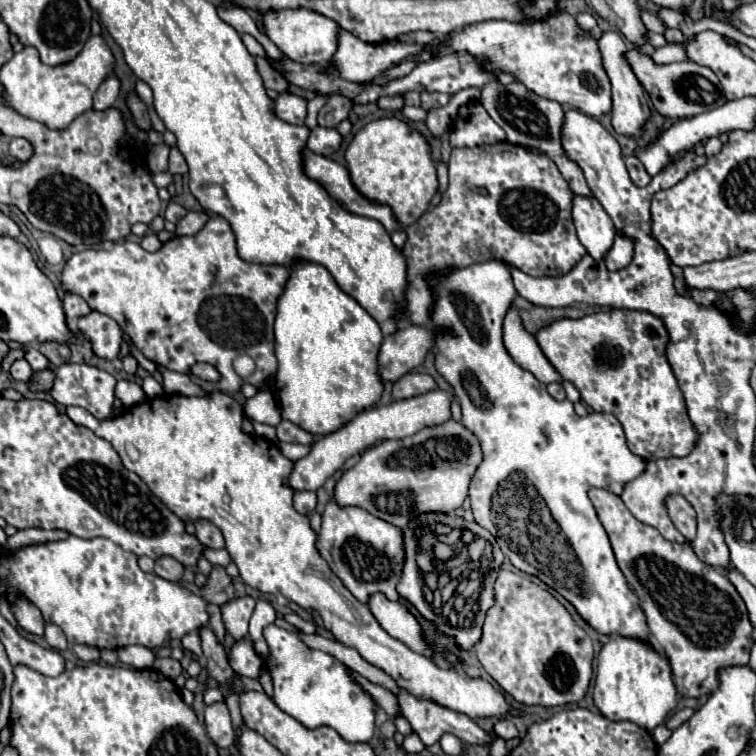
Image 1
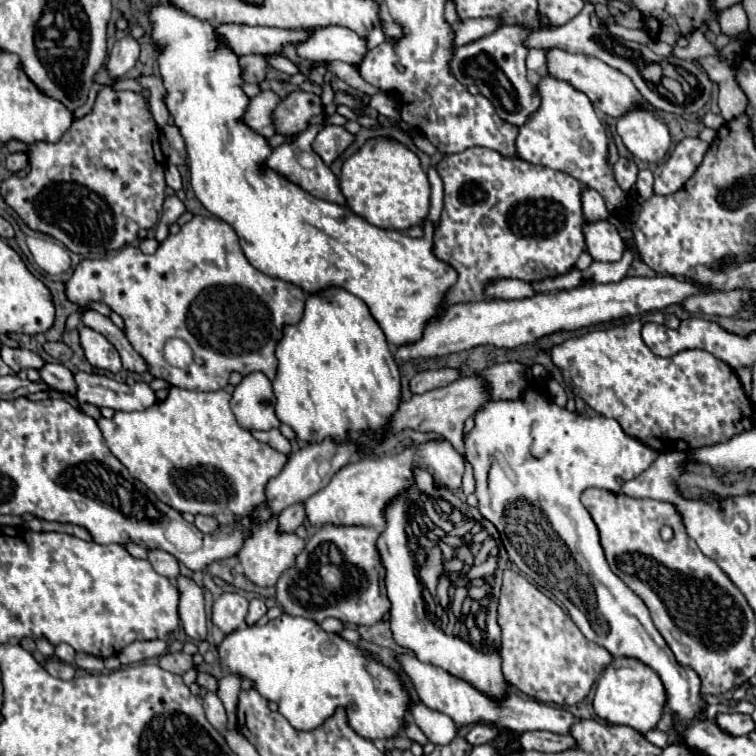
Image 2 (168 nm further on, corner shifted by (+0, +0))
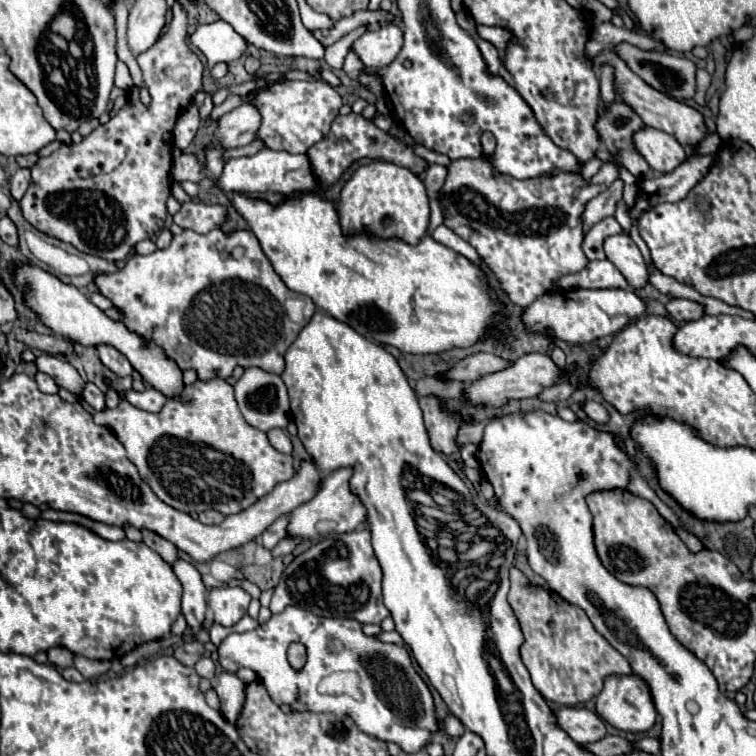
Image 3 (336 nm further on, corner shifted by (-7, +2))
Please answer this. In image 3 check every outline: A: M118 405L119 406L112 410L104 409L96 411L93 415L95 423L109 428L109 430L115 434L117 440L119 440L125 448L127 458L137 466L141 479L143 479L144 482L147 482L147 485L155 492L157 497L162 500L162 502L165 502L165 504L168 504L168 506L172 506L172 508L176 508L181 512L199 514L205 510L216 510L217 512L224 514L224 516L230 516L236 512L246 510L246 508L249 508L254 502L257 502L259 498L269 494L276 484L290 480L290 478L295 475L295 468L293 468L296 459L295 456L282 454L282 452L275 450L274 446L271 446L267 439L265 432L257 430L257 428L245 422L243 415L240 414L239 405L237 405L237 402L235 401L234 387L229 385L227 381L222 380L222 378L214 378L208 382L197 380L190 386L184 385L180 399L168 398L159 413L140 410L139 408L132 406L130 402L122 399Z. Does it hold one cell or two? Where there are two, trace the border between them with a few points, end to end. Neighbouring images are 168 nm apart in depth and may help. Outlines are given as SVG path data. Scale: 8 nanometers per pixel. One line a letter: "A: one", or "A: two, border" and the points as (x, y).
A: one

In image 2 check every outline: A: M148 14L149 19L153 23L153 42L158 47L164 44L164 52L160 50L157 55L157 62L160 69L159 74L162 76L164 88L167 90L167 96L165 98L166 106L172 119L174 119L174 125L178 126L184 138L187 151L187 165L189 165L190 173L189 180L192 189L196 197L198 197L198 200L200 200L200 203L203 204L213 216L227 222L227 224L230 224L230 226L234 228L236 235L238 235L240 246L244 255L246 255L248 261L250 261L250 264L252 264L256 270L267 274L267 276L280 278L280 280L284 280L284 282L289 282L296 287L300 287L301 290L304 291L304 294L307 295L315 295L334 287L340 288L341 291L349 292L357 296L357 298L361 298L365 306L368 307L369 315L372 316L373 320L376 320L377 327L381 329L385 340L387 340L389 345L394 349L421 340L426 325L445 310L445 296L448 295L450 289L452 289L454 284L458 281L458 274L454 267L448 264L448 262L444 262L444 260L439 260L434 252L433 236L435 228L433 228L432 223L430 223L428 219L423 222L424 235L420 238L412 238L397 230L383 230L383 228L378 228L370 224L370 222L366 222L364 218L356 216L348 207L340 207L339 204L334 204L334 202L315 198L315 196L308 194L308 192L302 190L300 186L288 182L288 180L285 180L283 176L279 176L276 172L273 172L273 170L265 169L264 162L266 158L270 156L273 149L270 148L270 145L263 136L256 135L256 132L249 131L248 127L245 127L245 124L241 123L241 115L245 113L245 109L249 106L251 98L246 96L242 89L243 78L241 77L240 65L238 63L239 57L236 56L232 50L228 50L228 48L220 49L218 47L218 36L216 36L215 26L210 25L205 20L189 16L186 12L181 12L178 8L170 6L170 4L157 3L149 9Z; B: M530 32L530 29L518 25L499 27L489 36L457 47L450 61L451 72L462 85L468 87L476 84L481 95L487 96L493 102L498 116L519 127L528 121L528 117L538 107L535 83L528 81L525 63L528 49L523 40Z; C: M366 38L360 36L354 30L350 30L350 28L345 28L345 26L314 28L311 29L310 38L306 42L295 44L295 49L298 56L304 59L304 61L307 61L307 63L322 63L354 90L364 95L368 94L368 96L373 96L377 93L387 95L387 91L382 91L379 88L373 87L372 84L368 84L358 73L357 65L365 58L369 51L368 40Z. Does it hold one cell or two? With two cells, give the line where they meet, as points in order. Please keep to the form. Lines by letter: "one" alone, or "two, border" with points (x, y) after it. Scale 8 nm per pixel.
A: one
B: one
C: two, border (322, 63), (325, 60), (341, 60), (356, 67)

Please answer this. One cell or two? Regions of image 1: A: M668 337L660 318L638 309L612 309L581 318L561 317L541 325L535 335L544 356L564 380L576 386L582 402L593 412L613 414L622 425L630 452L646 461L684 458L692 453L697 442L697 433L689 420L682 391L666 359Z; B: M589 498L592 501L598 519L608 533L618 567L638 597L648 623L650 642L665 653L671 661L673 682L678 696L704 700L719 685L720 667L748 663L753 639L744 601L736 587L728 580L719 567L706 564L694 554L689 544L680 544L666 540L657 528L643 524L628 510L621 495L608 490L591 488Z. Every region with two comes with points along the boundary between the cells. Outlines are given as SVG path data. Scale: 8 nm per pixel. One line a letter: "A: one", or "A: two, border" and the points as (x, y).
A: one
B: one

